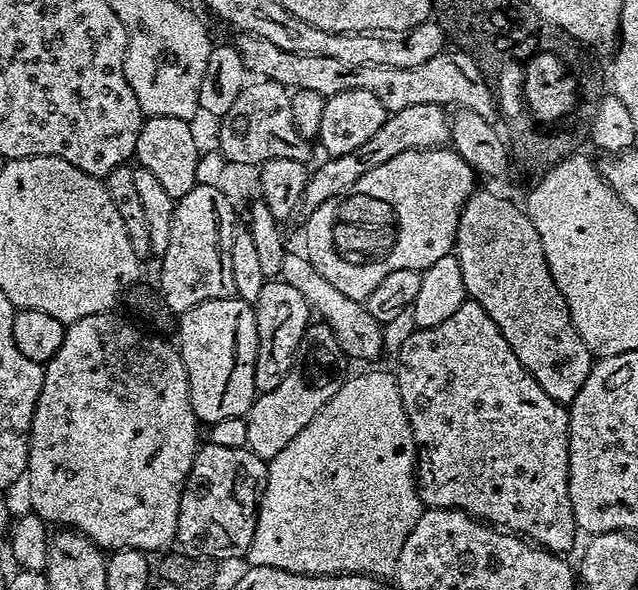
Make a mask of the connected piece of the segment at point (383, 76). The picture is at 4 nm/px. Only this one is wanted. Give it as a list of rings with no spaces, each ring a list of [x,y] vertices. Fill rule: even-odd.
[[[243,35],[240,40],[237,46],[248,72],[259,79],[272,79],[288,89],[313,89],[313,93],[321,93],[324,97],[349,89],[365,89],[373,93],[373,97],[377,97],[389,113],[422,103],[455,103],[456,108],[464,107],[473,113],[481,113],[481,117],[489,120],[496,118],[495,111],[497,115],[497,99],[492,84],[466,51],[445,49],[437,57],[425,61],[425,65],[417,65],[413,69],[393,69],[389,65],[348,65],[346,61],[337,61],[334,57],[285,53],[285,49],[277,49],[277,45],[271,45],[255,35]]]

